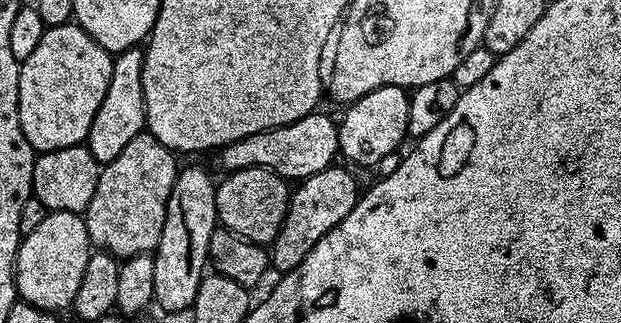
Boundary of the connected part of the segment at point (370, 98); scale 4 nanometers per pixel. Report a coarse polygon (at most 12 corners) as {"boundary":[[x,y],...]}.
{"boundary":[[387,85],[344,108],[350,164],[377,162],[409,135],[410,92]]}

